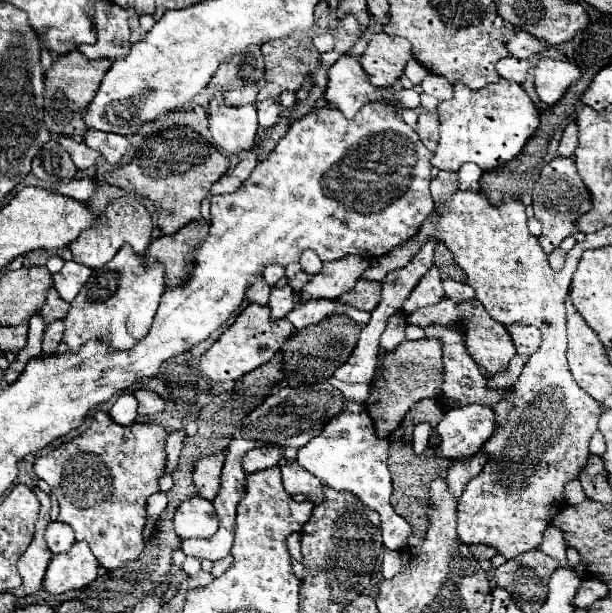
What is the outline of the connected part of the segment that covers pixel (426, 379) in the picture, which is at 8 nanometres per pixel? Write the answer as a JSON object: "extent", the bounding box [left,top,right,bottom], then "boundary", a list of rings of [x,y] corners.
{"extent":[366,339,442,437],"boundary":[[[420,339],[420,341],[404,341],[395,352],[386,355],[386,373],[382,379],[374,381],[370,387],[370,397],[366,399],[366,411],[374,419],[376,435],[388,437],[402,421],[402,417],[410,411],[414,403],[420,399],[440,401],[440,385],[442,385],[442,344],[438,339]]]}

